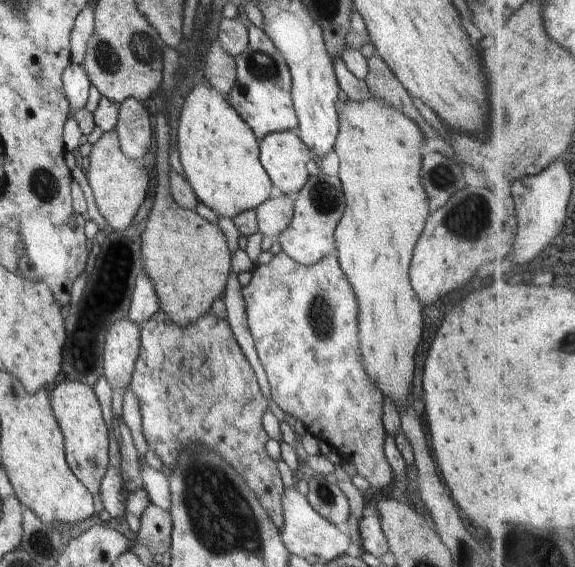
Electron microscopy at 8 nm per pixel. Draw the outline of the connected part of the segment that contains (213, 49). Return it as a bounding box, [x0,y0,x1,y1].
[203,41,237,96]

